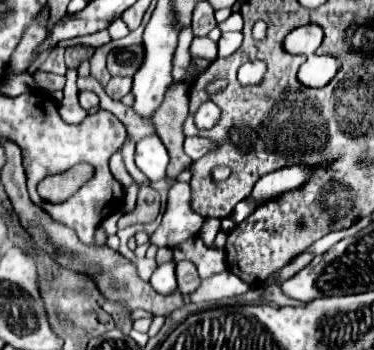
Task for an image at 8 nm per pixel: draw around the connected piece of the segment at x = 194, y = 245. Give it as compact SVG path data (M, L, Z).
M200 238L188 240L188 244L180 244L180 248L174 250L174 260L192 260L198 268L198 274L210 276L220 270L226 270L226 254L224 250L210 250L204 246Z

